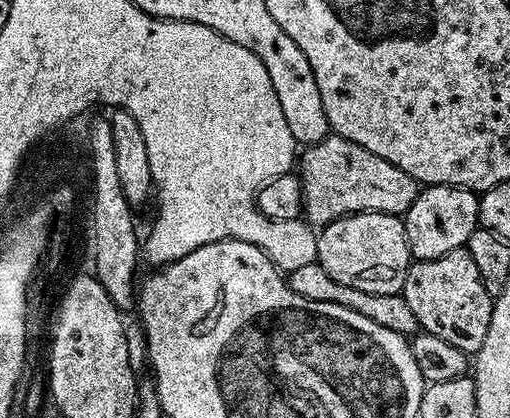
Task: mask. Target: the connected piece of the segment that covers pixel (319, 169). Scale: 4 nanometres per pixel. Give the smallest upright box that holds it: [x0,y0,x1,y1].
[299,135,419,227]

